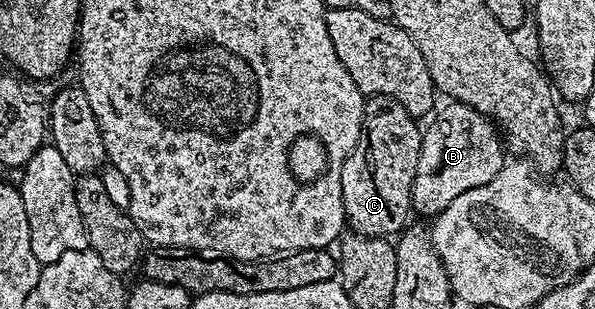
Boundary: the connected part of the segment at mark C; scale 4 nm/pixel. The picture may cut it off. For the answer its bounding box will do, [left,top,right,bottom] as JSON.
[340,96,422,237]

